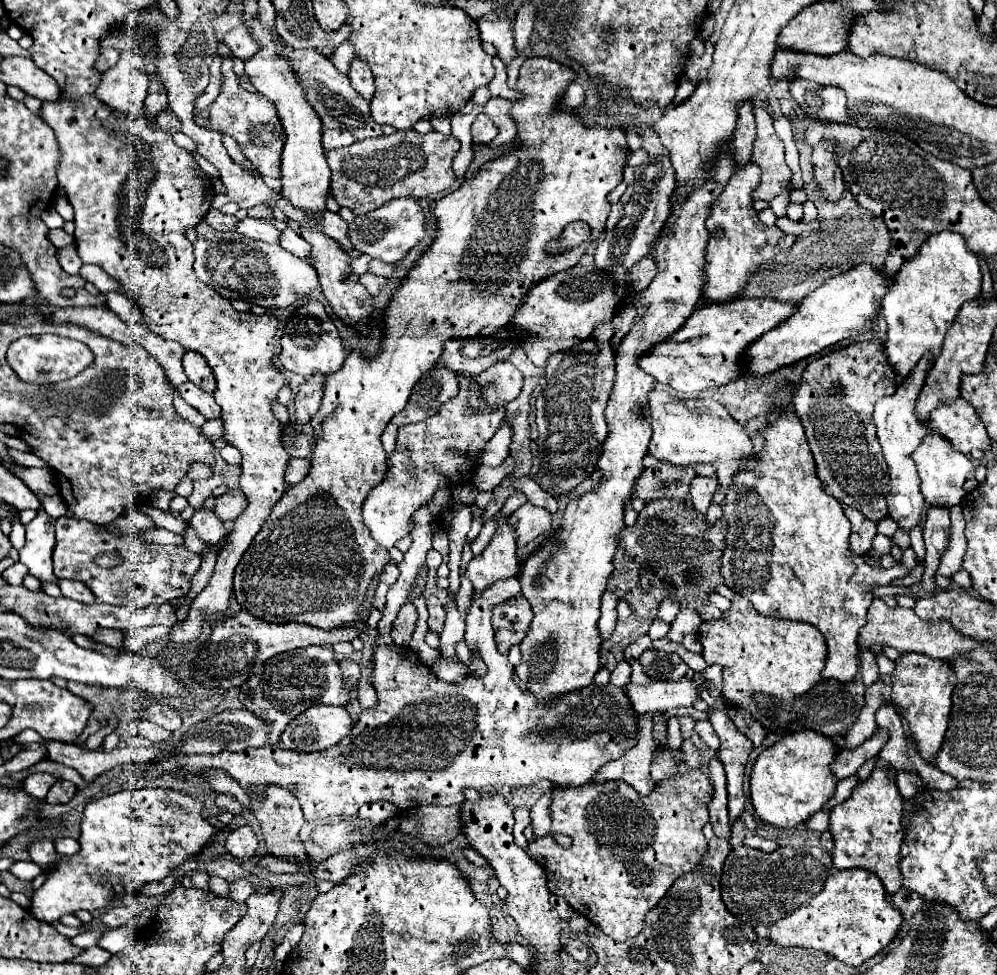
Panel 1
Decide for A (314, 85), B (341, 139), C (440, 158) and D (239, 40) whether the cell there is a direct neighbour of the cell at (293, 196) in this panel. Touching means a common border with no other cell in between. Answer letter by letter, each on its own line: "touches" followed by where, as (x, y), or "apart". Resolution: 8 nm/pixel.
A: touches (302, 87)
B: touches (321, 140)
C: touches (330, 171)
D: touches (254, 41)

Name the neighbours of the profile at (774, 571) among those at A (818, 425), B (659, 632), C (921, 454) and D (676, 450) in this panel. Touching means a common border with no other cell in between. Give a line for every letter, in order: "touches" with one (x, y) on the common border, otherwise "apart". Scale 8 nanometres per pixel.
A: touches (814, 458)
B: apart
C: apart
D: touches (731, 483)

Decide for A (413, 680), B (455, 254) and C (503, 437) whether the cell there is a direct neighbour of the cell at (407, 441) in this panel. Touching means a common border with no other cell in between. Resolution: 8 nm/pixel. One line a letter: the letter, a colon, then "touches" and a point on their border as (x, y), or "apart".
A: touches (424, 504)
B: touches (362, 513)
C: touches (487, 442)

